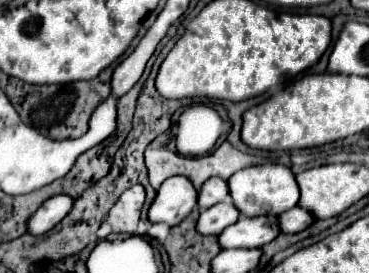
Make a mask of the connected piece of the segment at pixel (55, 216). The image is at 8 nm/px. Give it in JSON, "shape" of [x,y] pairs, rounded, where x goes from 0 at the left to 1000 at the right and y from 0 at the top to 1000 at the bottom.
{"shape":[[[160,707],[144,714],[138,729],[127,729],[127,744],[117,744],[117,758],[106,758],[106,773],[95,773],[95,788],[84,795],[84,817],[73,817],[73,853],[84,861],[117,861],[127,846],[138,846],[198,758],[198,722]]]}

